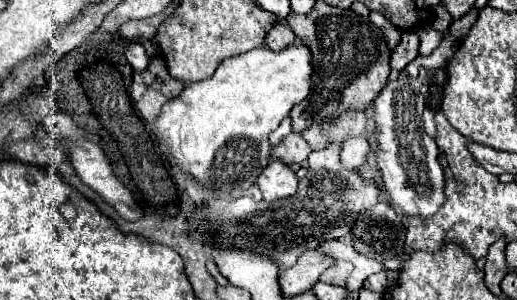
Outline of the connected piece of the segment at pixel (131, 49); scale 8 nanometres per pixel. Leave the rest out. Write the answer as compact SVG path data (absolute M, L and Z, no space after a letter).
M128 42L128 44L126 44L126 56L128 56L130 66L132 66L136 72L142 72L142 70L148 66L146 50L144 50L144 46L138 44L138 42Z

